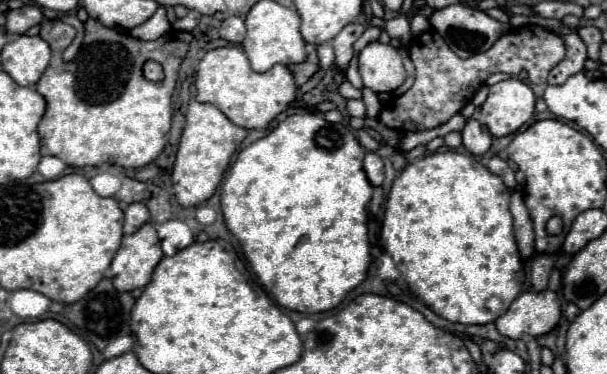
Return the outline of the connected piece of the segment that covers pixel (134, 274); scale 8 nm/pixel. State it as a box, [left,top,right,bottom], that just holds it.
[111,222,161,292]

